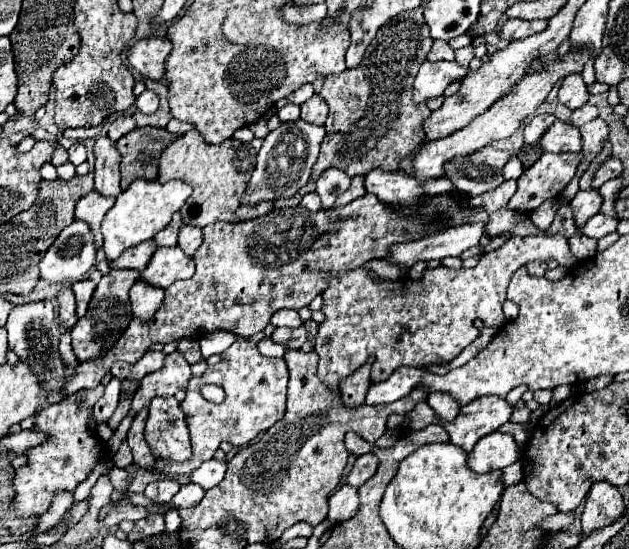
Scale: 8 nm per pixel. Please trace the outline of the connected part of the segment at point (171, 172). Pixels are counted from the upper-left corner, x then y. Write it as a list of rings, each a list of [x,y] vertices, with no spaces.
[[[192,129],[178,137],[158,159],[158,181],[166,183],[170,179],[182,179],[192,185],[192,195],[180,209],[186,225],[206,227],[216,221],[234,221],[234,211],[240,207],[240,195],[250,179],[256,165],[256,149],[250,143],[236,139],[226,139],[220,145],[204,143],[202,135]]]

